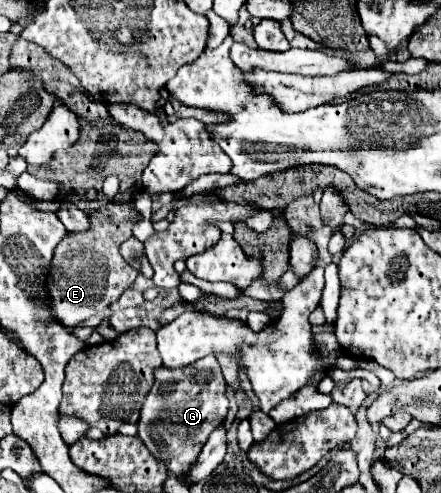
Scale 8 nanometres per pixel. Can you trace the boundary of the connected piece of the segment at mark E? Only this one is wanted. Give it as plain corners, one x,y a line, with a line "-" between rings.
108,202
106,206
98,206
96,212
88,216
92,218
92,230
84,230
84,234
66,234
64,242
56,246
56,254
52,258
52,266
48,272
48,300
52,306
52,316
56,316
58,322
64,322
64,326
80,326
94,312
114,304
120,298
120,294
132,286
138,272
124,262
118,248
126,238
132,236
134,224
130,222
130,218
136,218
136,216
138,212
130,208
130,204
122,206
116,202

